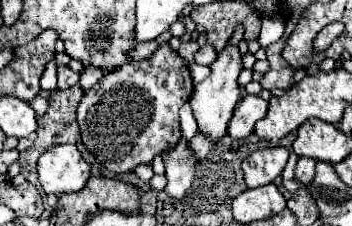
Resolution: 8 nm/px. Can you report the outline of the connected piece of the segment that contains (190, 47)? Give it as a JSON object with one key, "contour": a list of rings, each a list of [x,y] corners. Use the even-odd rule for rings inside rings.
{"contour":[[[191,39],[190,41],[181,44],[178,49],[178,53],[187,64],[190,64],[194,62],[194,56],[199,48],[198,42]]]}

